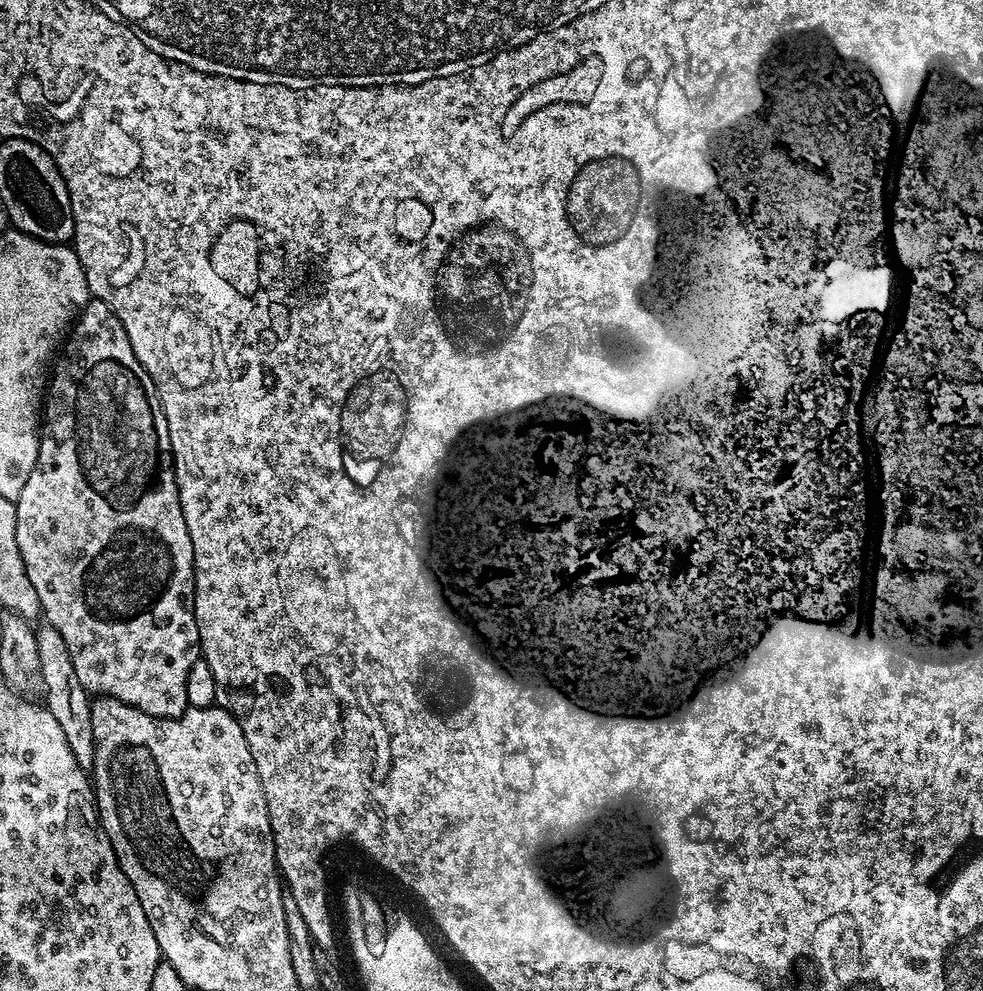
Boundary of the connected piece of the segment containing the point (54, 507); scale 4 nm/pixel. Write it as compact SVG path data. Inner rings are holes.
M89 299L88 304L80 311L78 319L71 325L70 335L59 353L58 363L51 373L46 399L42 404L38 462L30 474L30 479L26 481L22 494L14 503L18 550L22 554L26 574L30 574L30 582L40 599L43 619L48 619L45 621L62 634L62 642L66 642L70 650L70 662L74 662L74 674L78 674L78 682L82 682L82 686L90 694L121 700L151 716L171 720L178 718L189 708L186 680L190 675L190 668L201 655L198 622L194 614L194 546L190 542L190 530L186 530L186 518L182 514L178 498L176 466L172 459L172 443L170 430L166 426L166 414L162 410L150 374L146 374L142 362L138 362L130 346L130 338L126 338L122 322L112 313L112 309L106 306L106 302Z

